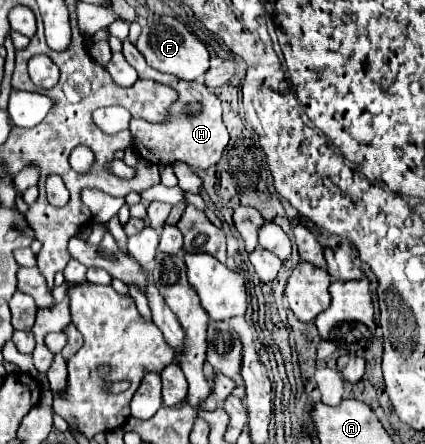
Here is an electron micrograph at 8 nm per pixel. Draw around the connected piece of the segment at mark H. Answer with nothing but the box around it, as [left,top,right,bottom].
[123,40,229,170]

